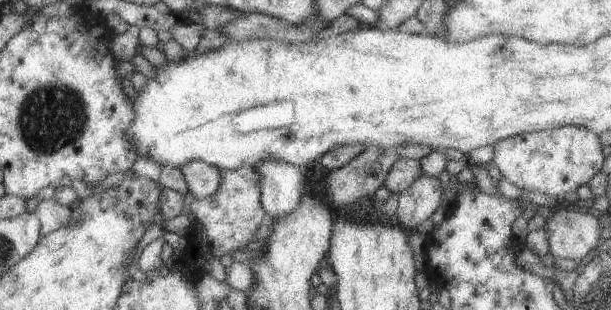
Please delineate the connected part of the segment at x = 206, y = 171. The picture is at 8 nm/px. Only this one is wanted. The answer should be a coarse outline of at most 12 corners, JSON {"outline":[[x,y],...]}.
{"outline":[[201,160],[181,166],[191,199],[209,198],[221,172]]}

